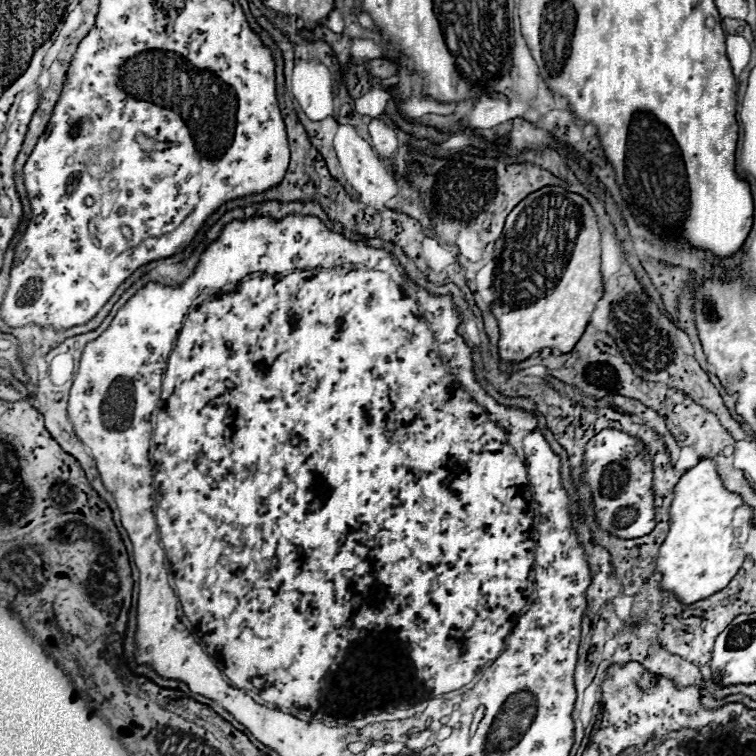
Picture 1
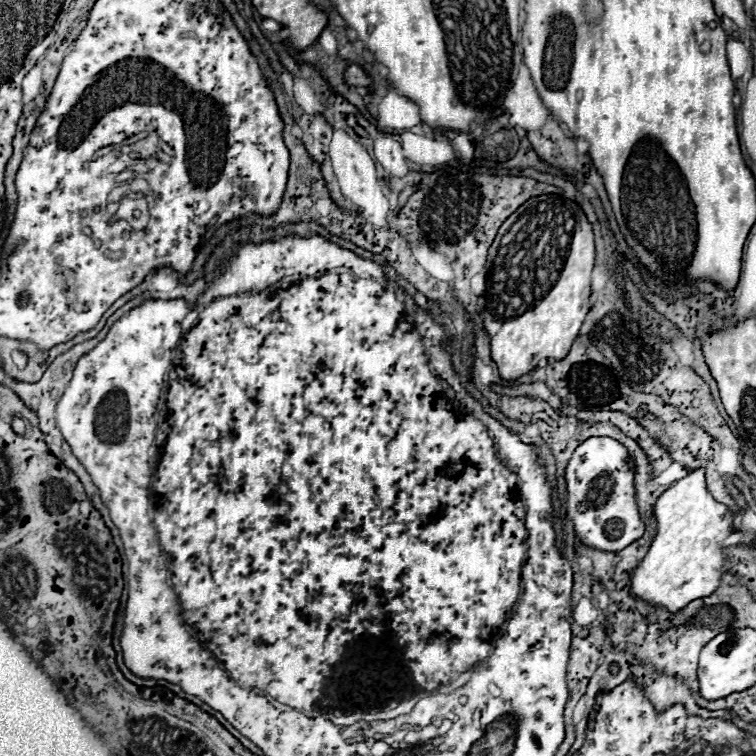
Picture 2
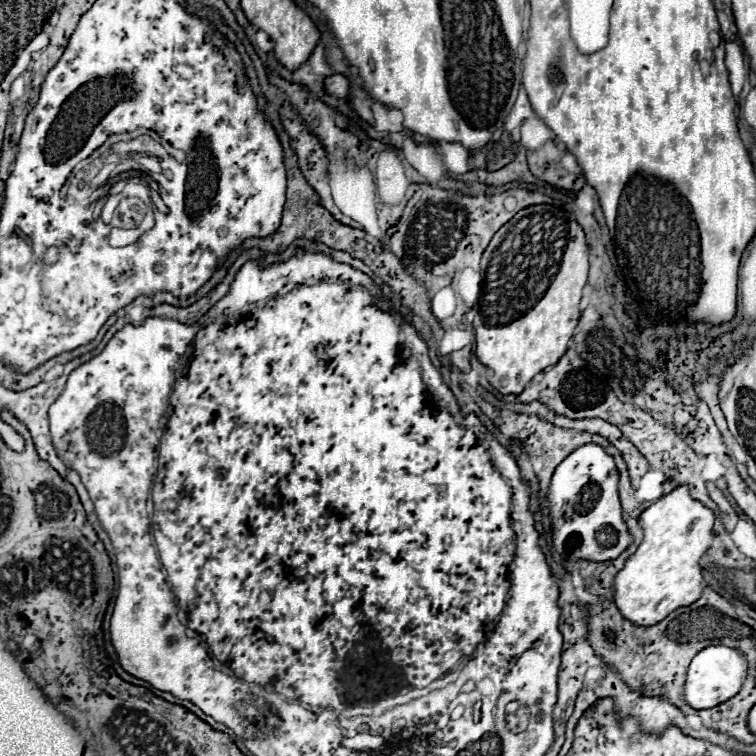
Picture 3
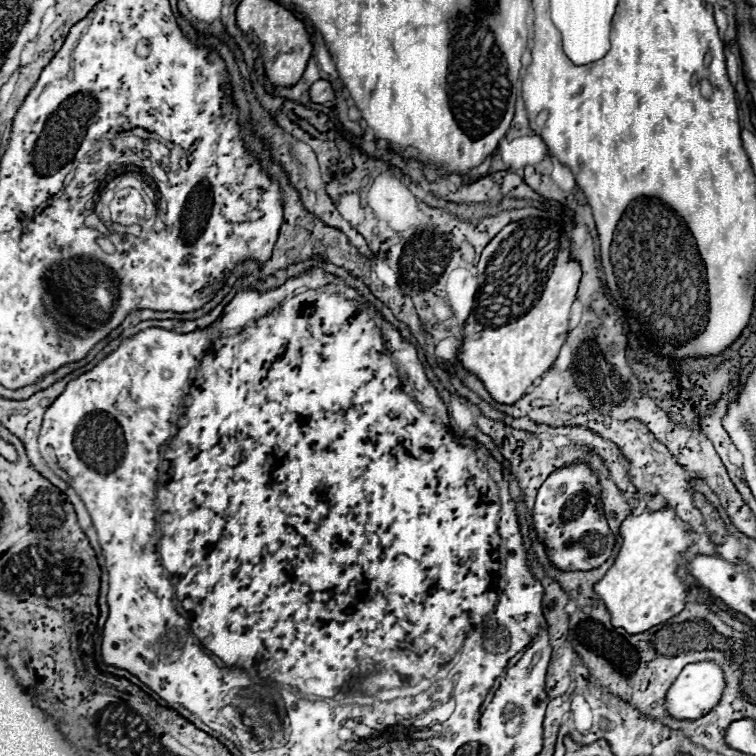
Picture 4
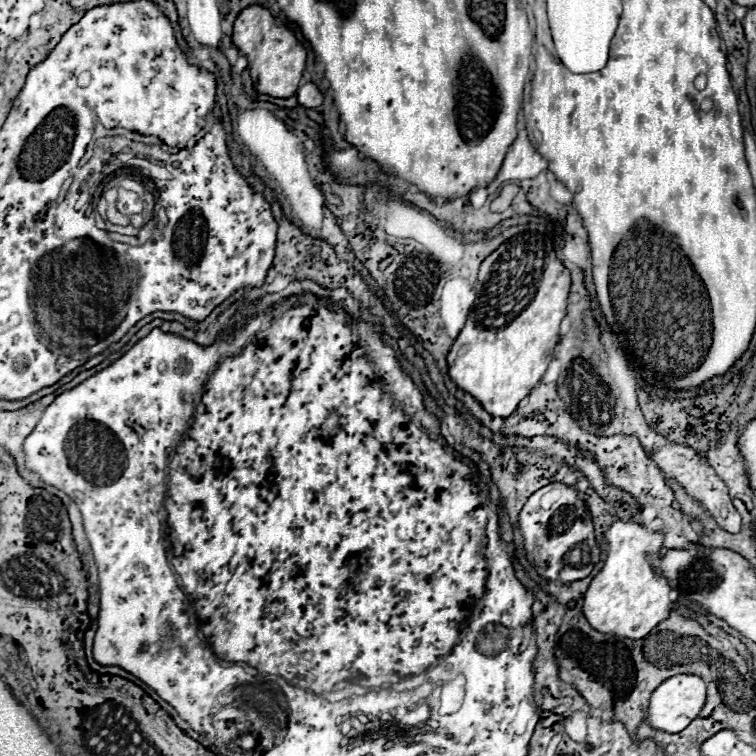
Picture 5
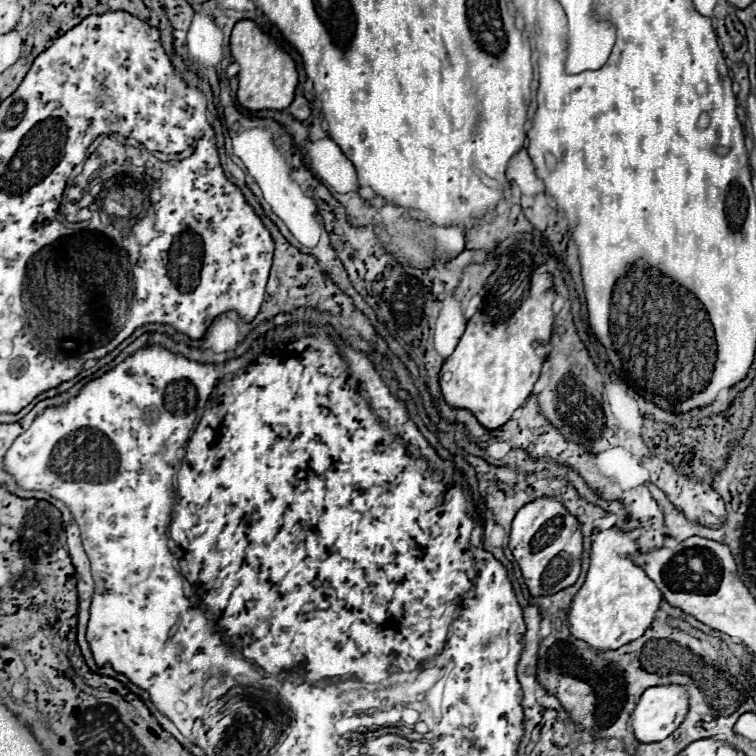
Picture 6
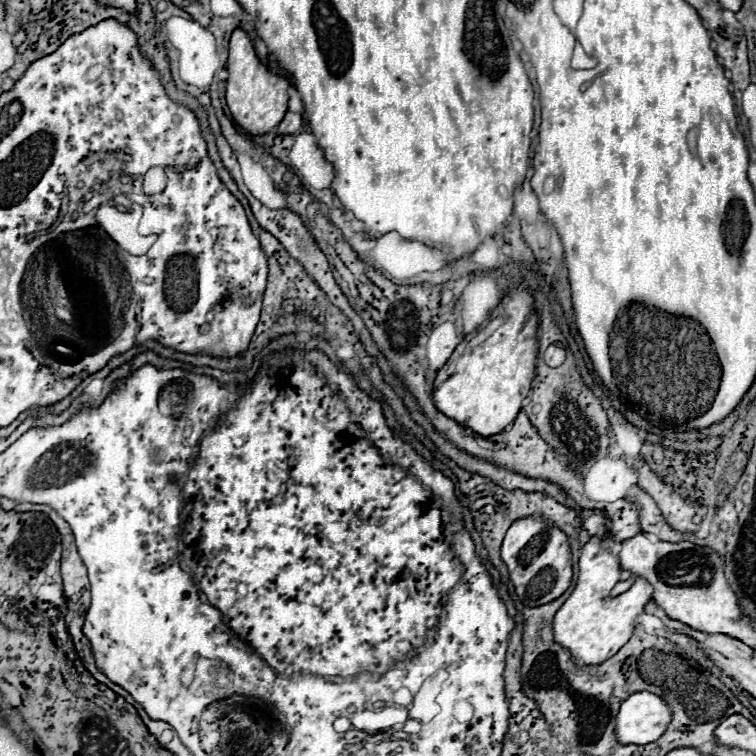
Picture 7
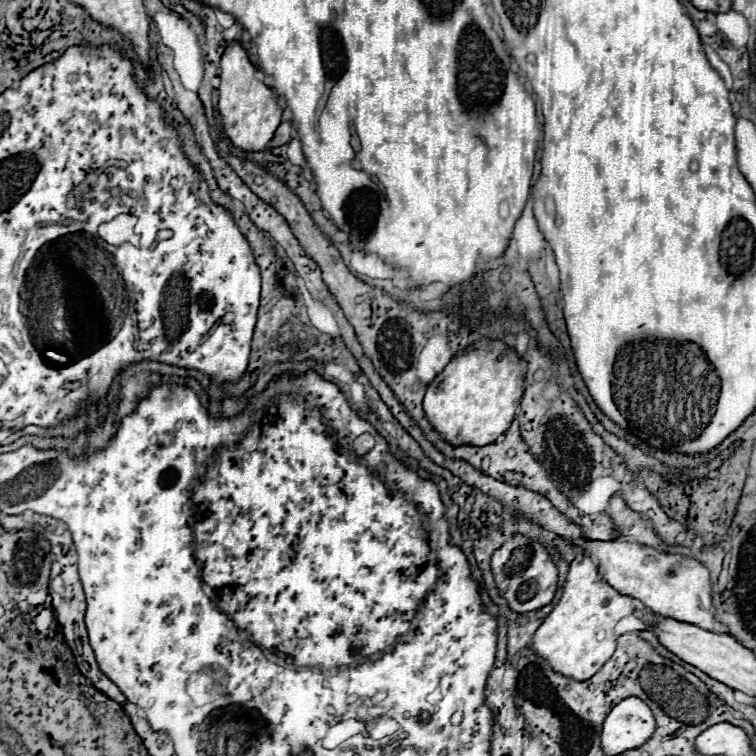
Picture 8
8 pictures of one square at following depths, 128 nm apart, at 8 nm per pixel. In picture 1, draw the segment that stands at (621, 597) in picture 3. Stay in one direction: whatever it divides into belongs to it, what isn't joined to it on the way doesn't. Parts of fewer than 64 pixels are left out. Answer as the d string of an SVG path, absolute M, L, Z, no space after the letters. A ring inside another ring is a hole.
M710 458L700 460L694 468L690 468L680 478L680 482L674 486L674 500L668 508L668 514L670 514L670 530L656 556L656 572L662 574L660 590L674 594L680 604L694 604L726 588L746 558L742 546L746 542L750 526L748 526L742 498L736 494L730 494L722 486L722 480L716 474L714 460Z

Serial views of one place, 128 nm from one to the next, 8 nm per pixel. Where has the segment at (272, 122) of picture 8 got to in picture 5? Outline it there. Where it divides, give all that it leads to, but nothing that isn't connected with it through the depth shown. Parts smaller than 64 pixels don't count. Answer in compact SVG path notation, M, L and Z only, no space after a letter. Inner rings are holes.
M244 8L234 22L232 42L248 58L250 76L258 94L266 94L272 98L290 98L296 94L306 64L306 48L296 40L292 30L288 30L286 26L276 26L274 18L266 8Z

